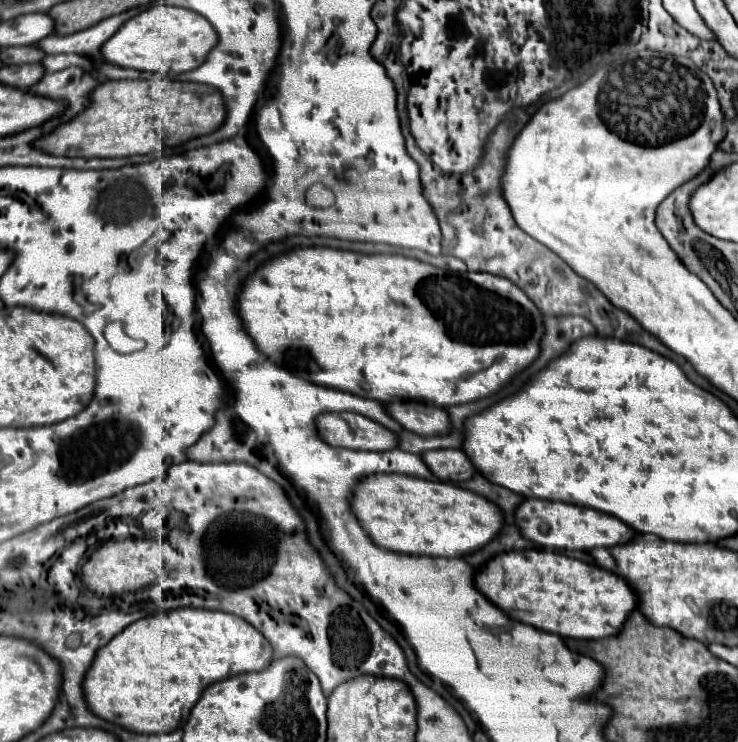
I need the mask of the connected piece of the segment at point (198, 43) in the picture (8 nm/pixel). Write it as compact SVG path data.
M157 4L127 20L119 32L101 48L107 62L121 68L135 68L161 74L181 74L199 68L217 46L217 32L207 18L193 10Z

